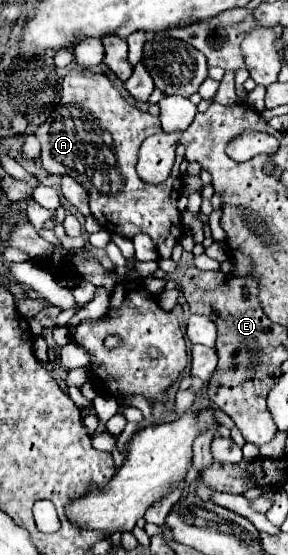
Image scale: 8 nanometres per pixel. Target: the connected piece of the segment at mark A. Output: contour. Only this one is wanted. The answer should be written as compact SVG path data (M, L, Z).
M71 69L63 79L61 103L51 111L47 121L39 125L35 137L41 143L41 165L49 173L69 175L89 193L91 215L109 233L133 237L147 233L161 259L171 257L171 249L183 237L181 213L177 199L183 193L179 165L183 149L177 149L177 159L169 179L161 185L147 185L135 173L137 151L145 137L161 133L161 119L131 105L113 83L87 69Z

